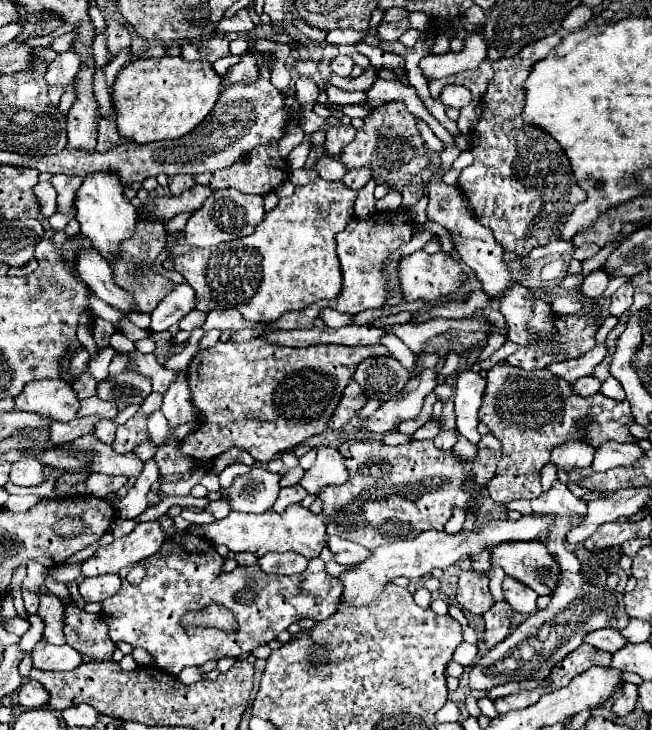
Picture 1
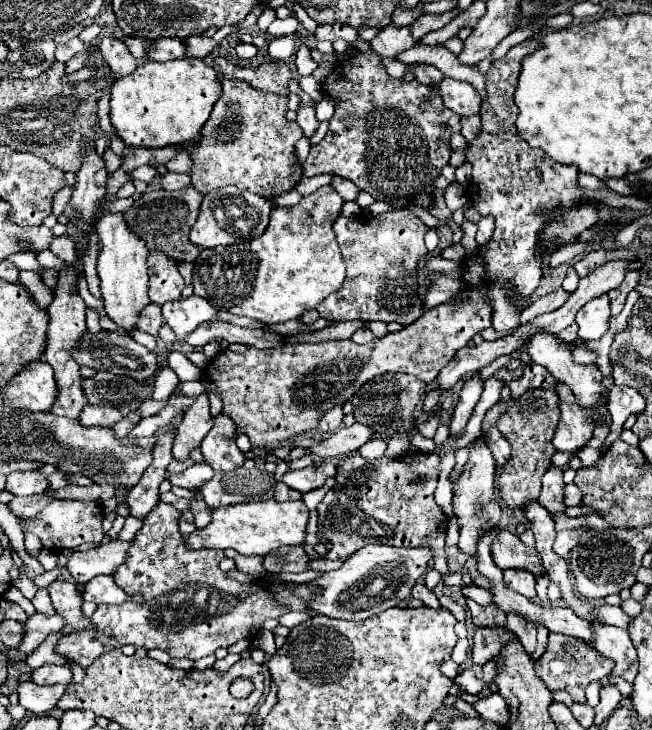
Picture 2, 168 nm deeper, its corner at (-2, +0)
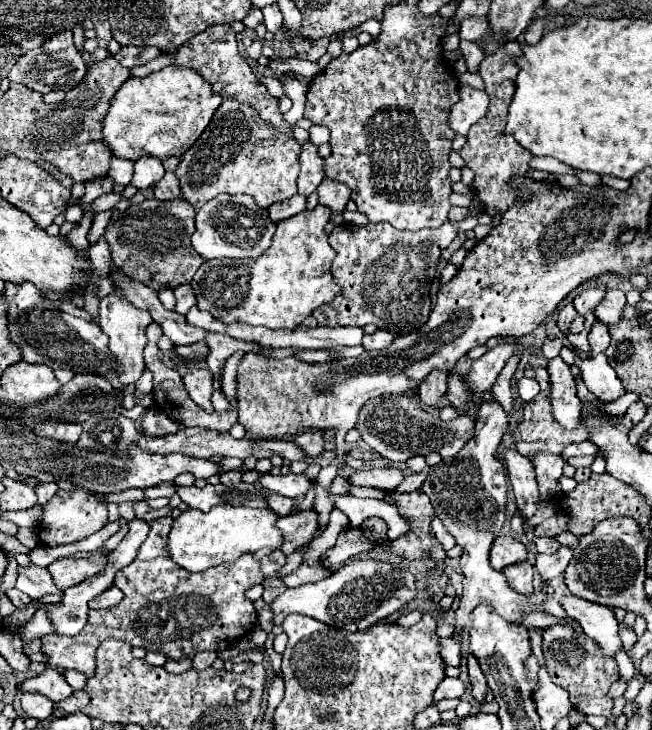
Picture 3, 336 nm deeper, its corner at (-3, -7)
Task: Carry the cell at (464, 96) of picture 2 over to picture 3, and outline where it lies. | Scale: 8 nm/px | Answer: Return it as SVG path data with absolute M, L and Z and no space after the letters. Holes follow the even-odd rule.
M460 87L460 101L452 105L448 125L456 133L466 135L468 129L486 115L486 111L488 111L488 95L484 91Z

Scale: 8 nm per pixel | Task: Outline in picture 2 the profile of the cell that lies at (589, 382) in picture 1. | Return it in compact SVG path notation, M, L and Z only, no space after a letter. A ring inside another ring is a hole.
M557 384L555 392L559 396L559 424L553 436L553 446L559 452L577 452L579 446L585 446L591 440L595 424L583 414L583 408L575 402L575 396L567 386Z

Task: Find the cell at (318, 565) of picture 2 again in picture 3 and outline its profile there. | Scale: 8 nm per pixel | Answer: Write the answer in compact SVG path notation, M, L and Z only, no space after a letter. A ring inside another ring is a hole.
M312 543L310 549L304 553L302 565L294 573L284 577L286 587L298 587L298 585L304 585L304 583L314 583L314 581L326 579L332 571L330 571L330 567L322 567L318 557L320 557L320 553L316 551L316 545Z

